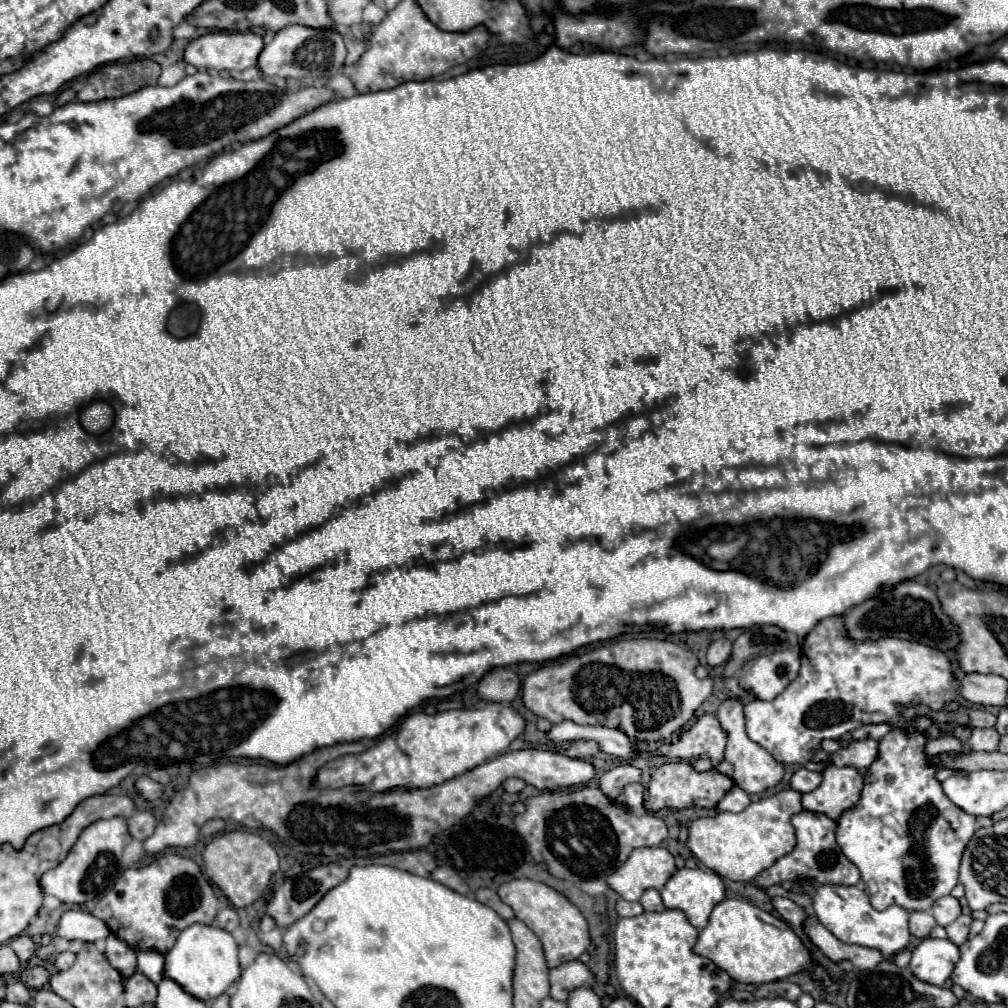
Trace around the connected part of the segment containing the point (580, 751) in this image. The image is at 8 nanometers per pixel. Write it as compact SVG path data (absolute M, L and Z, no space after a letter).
M578 740L574 742L568 750L566 750L566 756L570 758L588 758L588 756L594 756L600 752L600 744L598 742L592 742L592 740Z

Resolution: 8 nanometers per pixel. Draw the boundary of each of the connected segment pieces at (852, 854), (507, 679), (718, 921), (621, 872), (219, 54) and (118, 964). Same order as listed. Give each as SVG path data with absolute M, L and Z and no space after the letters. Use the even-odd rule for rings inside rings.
M916 716L906 728L894 728L892 732L888 732L880 742L878 742L878 758L872 762L872 766L866 770L866 774L864 774L864 788L862 788L862 794L860 794L860 800L852 806L852 808L848 808L848 810L844 810L844 814L840 816L840 820L838 820L838 828L836 828L836 840L838 840L838 846L840 846L840 850L844 852L844 856L852 862L852 864L856 864L856 868L860 870L860 874L862 874L862 880L864 880L864 884L868 886L870 882L874 882L876 884L876 888L878 888L878 892L872 896L870 894L870 902L872 902L872 906L876 908L876 910L886 910L888 906L892 906L892 904L898 904L898 906L902 906L902 908L906 908L908 912L916 912L916 910L930 910L932 908L932 904L938 900L938 898L942 898L942 896L948 896L950 892L952 892L952 888L958 884L958 868L960 868L960 858L962 858L962 852L964 852L964 846L968 844L968 840L972 838L972 832L976 830L976 818L974 816L968 816L966 812L962 812L962 810L958 810L946 796L944 796L944 792L942 792L942 784L936 780L936 772L940 770L940 760L938 758L932 758L932 760L928 760L928 756L926 756L926 752L924 752L924 748L926 748L926 742L928 742L928 728L930 726L936 726L942 734L952 734L954 738L958 738L958 740L970 740L970 734L972 734L972 730L968 728L968 726L962 726L962 724L956 724L956 722L934 722L934 720L930 720L930 718L926 718L926 716ZM944 810L958 810L960 812L960 828L958 830L954 830L952 826L950 826L950 822L942 816L942 812Z
M492 668L478 682L478 696L488 702L512 702L520 690L520 678L512 668Z
M724 898L710 914L708 926L698 934L698 942L694 952L710 958L718 968L726 970L730 978L744 984L766 984L774 980L784 980L796 972L808 972L812 980L820 982L822 988L830 994L840 992L840 984L830 976L830 972L814 964L810 950L802 944L802 940L792 932L792 928L764 912L762 908L750 904L740 898Z
M636 848L606 882L624 900L640 900L644 890L660 890L676 870L676 860L666 848Z
M210 32L186 46L184 62L198 70L246 70L256 64L264 42L254 32Z
M110 934L106 938L106 952L104 954L108 956L110 964L114 968L120 968L120 972L124 972L126 976L138 970L138 966L136 966L136 952L128 944L124 944L124 940L120 940L114 934Z

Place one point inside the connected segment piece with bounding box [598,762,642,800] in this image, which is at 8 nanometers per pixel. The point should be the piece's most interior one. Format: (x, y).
(611, 783)

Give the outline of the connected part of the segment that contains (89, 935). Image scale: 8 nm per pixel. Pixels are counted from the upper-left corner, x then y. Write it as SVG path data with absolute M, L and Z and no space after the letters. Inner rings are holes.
M68 910L60 918L56 934L66 940L96 942L96 940L104 940L110 934L110 928L102 920L96 920L96 916L92 916L88 912Z

